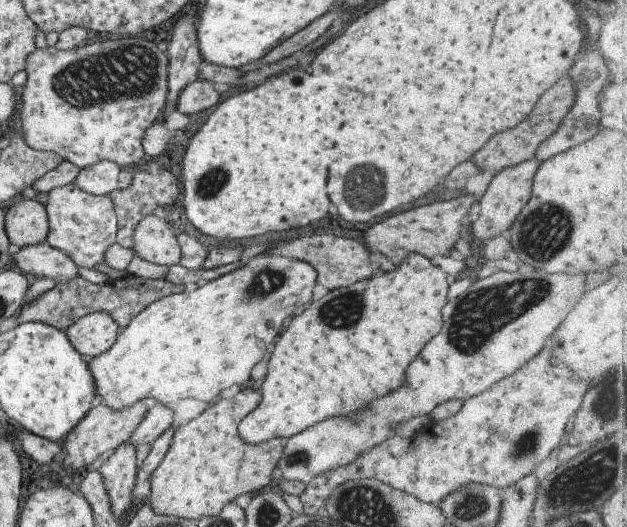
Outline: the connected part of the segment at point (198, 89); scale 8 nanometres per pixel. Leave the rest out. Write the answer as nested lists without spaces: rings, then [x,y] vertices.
[[[195,79],[181,88],[174,109],[187,116],[193,115],[213,107],[217,104],[217,99],[219,95],[208,81]]]

